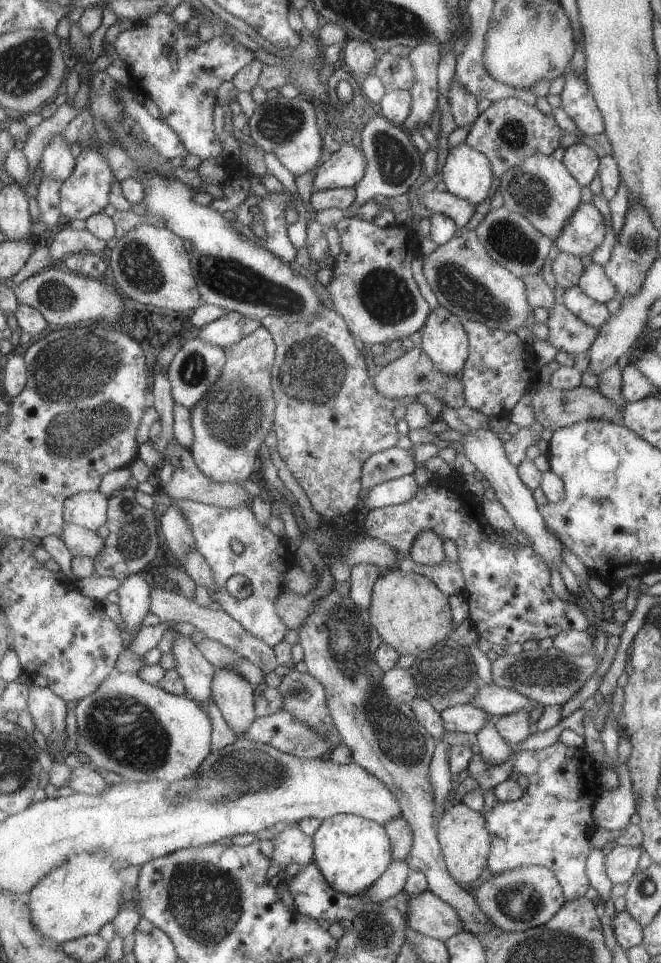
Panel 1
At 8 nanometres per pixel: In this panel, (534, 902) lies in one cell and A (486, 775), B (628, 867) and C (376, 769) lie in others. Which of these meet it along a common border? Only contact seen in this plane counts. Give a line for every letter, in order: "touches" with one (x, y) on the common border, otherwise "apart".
A: touches (540, 865)
B: apart
C: touches (481, 910)

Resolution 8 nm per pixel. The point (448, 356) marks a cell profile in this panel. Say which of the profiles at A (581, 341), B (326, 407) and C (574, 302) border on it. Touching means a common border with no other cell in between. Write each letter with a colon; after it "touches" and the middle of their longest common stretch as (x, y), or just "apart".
A: apart
B: apart
C: apart

